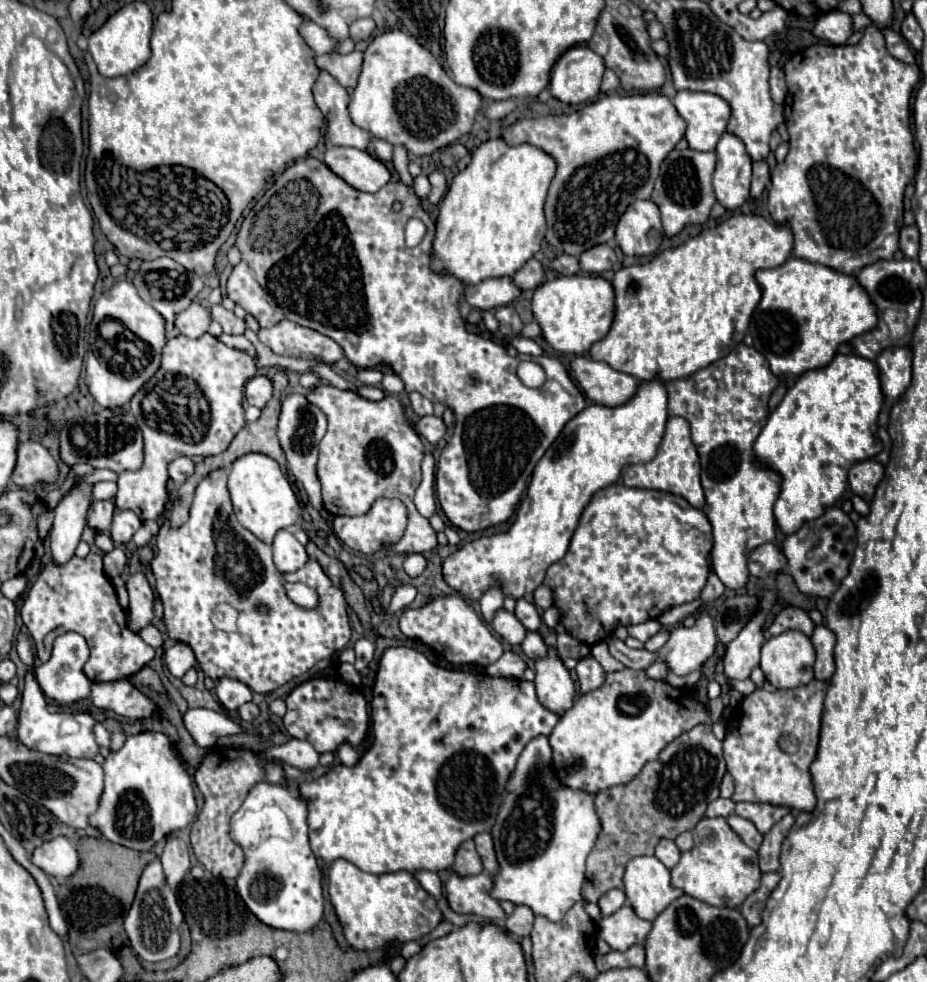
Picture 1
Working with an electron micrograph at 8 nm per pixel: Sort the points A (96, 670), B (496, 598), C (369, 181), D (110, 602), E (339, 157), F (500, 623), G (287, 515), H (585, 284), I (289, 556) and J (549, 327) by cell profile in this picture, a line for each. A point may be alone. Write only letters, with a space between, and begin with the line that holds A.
A D
B
C E
F
G
H J
I

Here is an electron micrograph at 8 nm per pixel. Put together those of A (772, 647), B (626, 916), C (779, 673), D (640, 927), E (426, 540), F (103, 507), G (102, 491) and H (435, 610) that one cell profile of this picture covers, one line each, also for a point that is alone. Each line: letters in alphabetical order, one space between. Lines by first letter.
A C
B D
E
F
G
H

